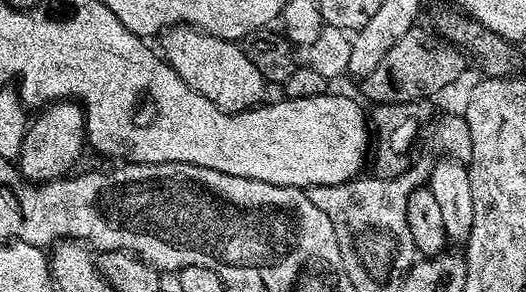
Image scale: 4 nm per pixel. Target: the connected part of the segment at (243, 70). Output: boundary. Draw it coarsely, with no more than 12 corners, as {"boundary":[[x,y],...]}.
{"boundary":[[191,26],[159,40],[202,98],[227,112],[255,108],[266,81],[239,43]]}

